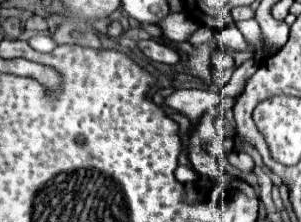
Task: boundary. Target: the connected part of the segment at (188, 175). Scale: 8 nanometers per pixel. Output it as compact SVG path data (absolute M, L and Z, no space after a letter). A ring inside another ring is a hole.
M178 165L178 169L176 169L176 179L178 181L182 181L182 183L194 183L196 181L196 171L192 169L192 167L188 167L188 165Z

